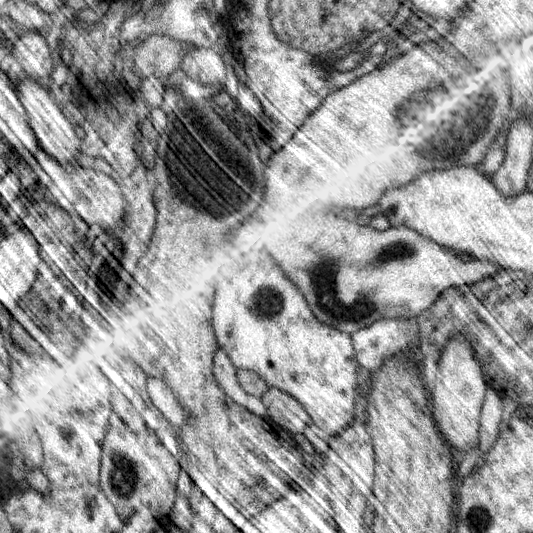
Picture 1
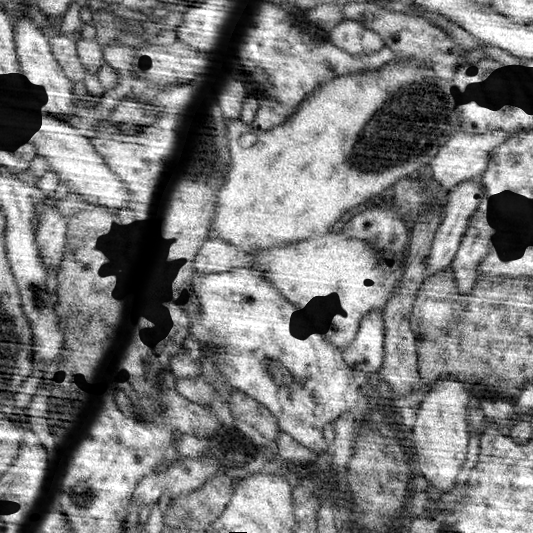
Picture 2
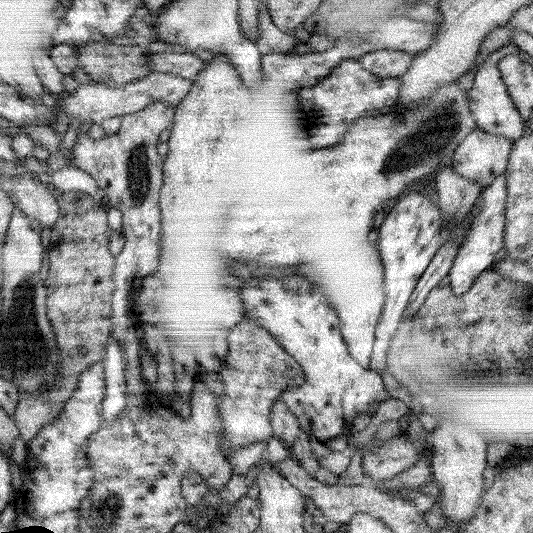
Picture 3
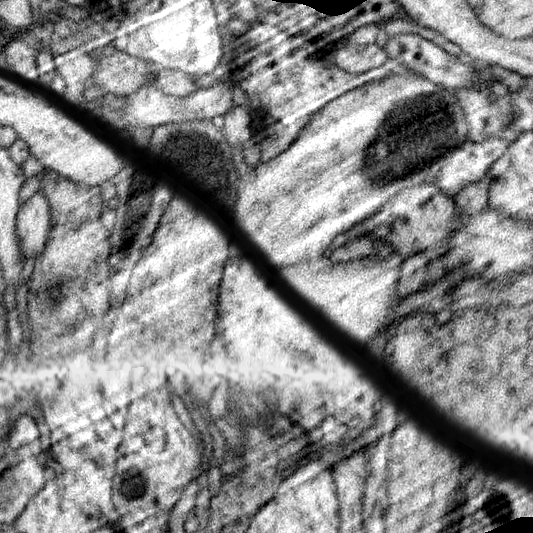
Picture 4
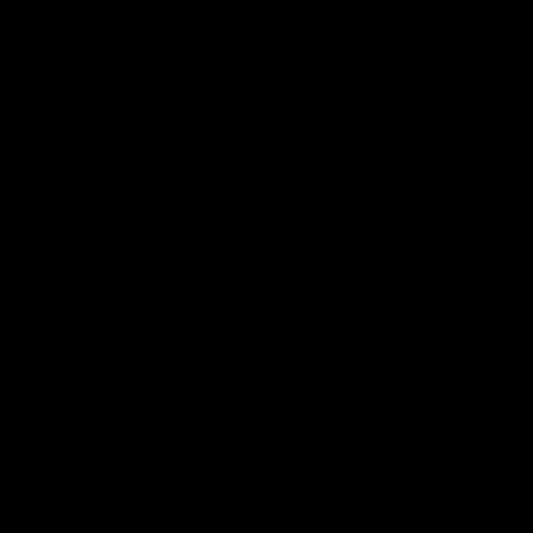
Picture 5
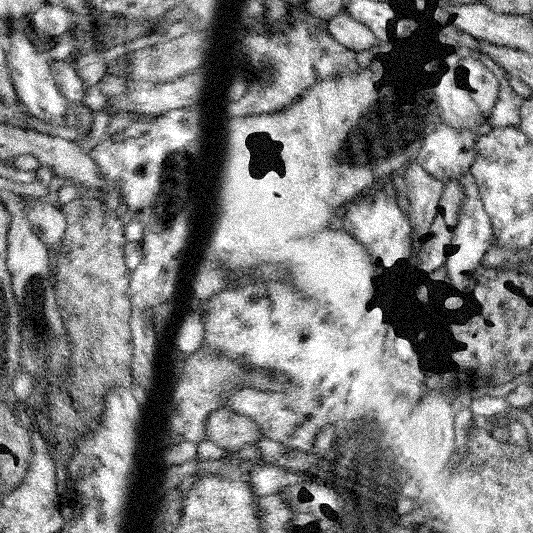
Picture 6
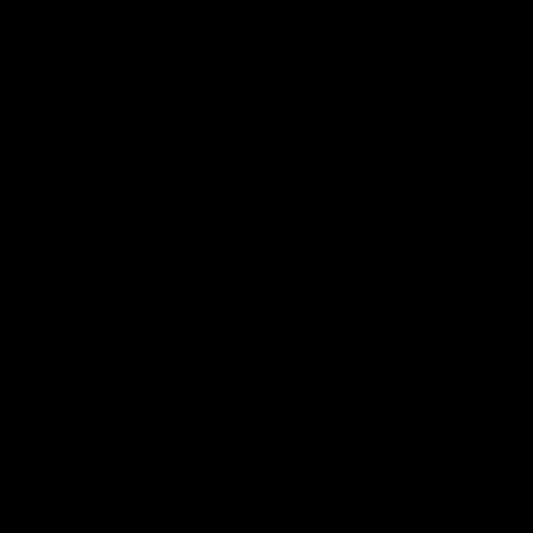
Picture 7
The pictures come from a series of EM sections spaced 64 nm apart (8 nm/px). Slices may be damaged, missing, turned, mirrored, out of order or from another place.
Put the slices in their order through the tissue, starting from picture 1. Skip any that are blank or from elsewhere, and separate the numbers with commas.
1, 4, 2, 6, 3

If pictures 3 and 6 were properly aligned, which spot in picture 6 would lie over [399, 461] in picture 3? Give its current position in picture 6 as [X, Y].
[381, 462]

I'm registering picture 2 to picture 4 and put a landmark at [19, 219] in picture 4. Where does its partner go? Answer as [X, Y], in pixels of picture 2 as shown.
[36, 242]

